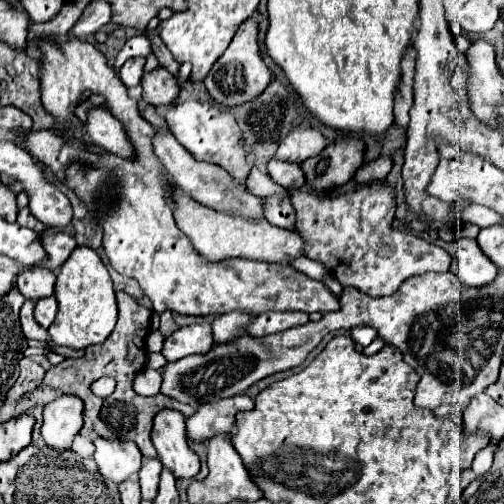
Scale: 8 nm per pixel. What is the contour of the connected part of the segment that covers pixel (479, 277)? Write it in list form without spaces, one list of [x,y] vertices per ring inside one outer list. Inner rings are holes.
[[[460,238],[456,244],[455,258],[458,276],[466,286],[486,286],[496,278],[498,268],[484,256],[476,240]]]

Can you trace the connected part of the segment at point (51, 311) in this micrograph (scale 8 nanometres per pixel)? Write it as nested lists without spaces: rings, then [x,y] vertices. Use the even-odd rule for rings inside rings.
[[[54,296],[38,300],[38,302],[36,302],[36,308],[34,308],[34,318],[36,318],[36,322],[38,322],[42,328],[48,328],[48,326],[54,322],[54,318],[56,318],[56,308],[58,308],[58,304],[56,304],[56,298],[54,298]]]

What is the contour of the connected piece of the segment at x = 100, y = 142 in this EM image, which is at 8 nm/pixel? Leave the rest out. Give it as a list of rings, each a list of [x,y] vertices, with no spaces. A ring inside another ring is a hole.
[[[106,106],[88,110],[84,132],[90,144],[100,146],[102,150],[112,152],[120,158],[134,158],[134,148],[126,136],[124,126],[108,112]]]

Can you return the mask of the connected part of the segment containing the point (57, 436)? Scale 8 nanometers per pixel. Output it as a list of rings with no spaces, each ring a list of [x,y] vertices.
[[[58,396],[44,406],[42,438],[50,448],[72,448],[74,436],[82,430],[84,404],[76,396]]]

